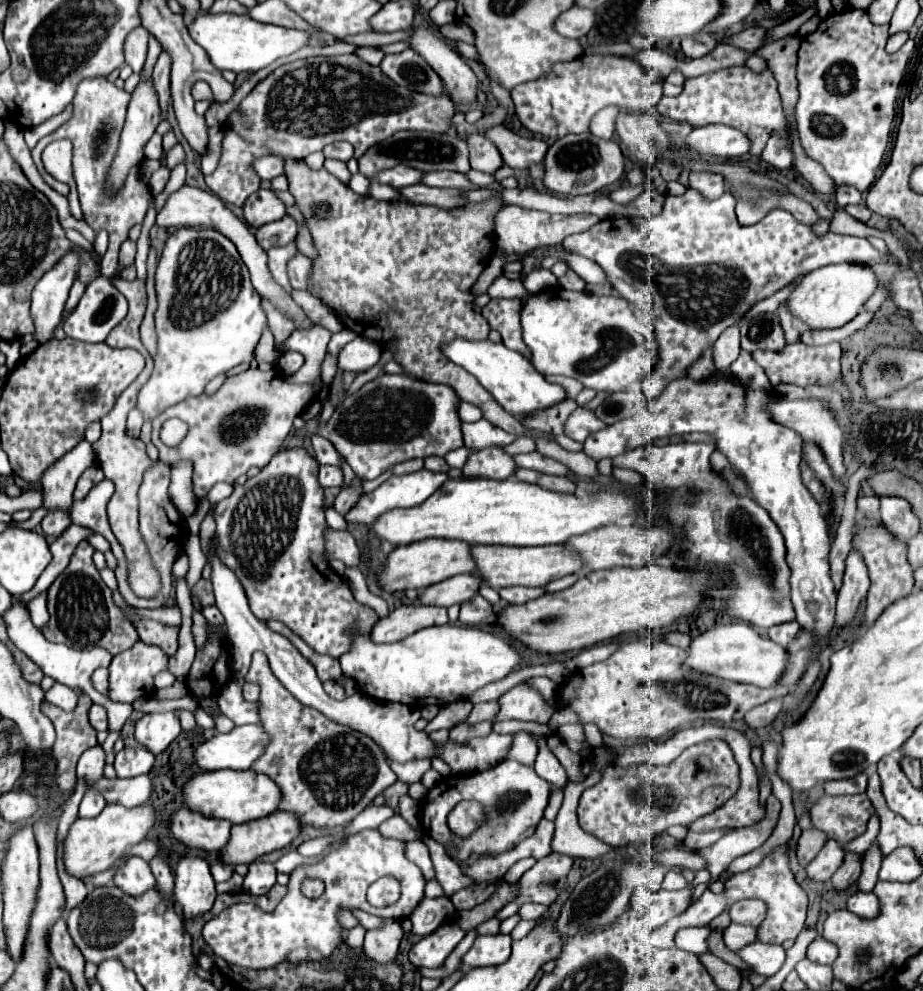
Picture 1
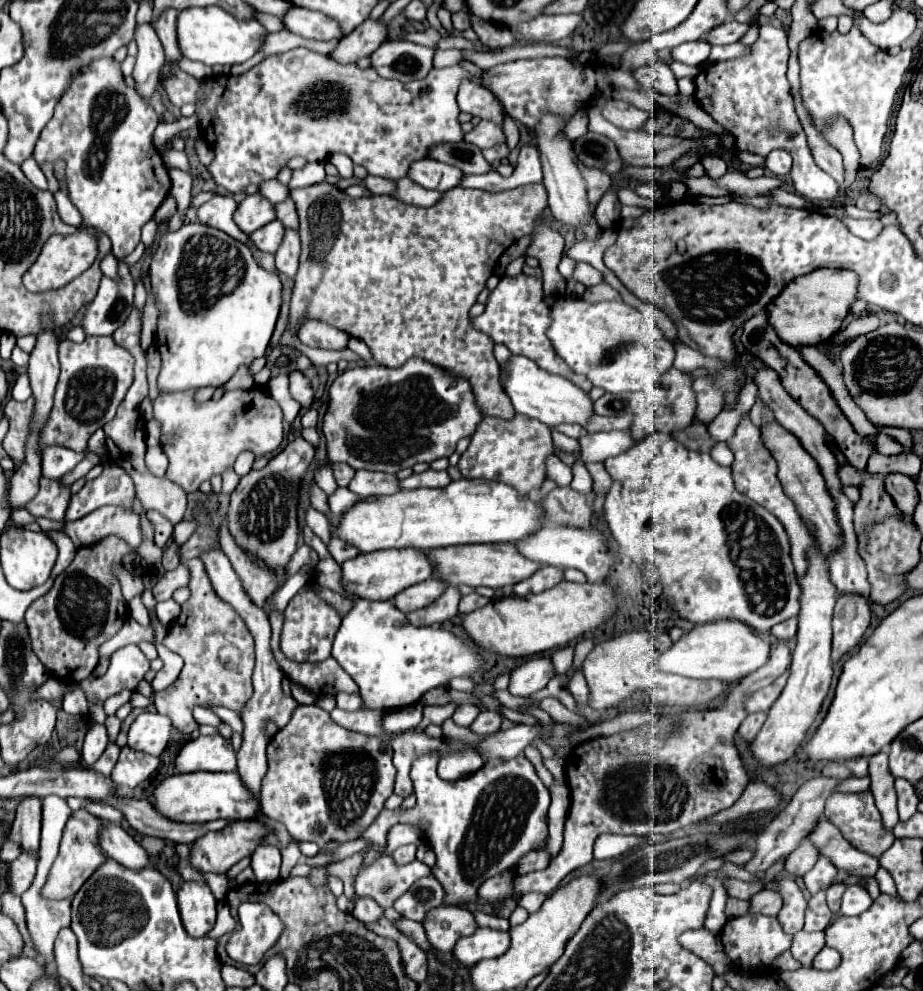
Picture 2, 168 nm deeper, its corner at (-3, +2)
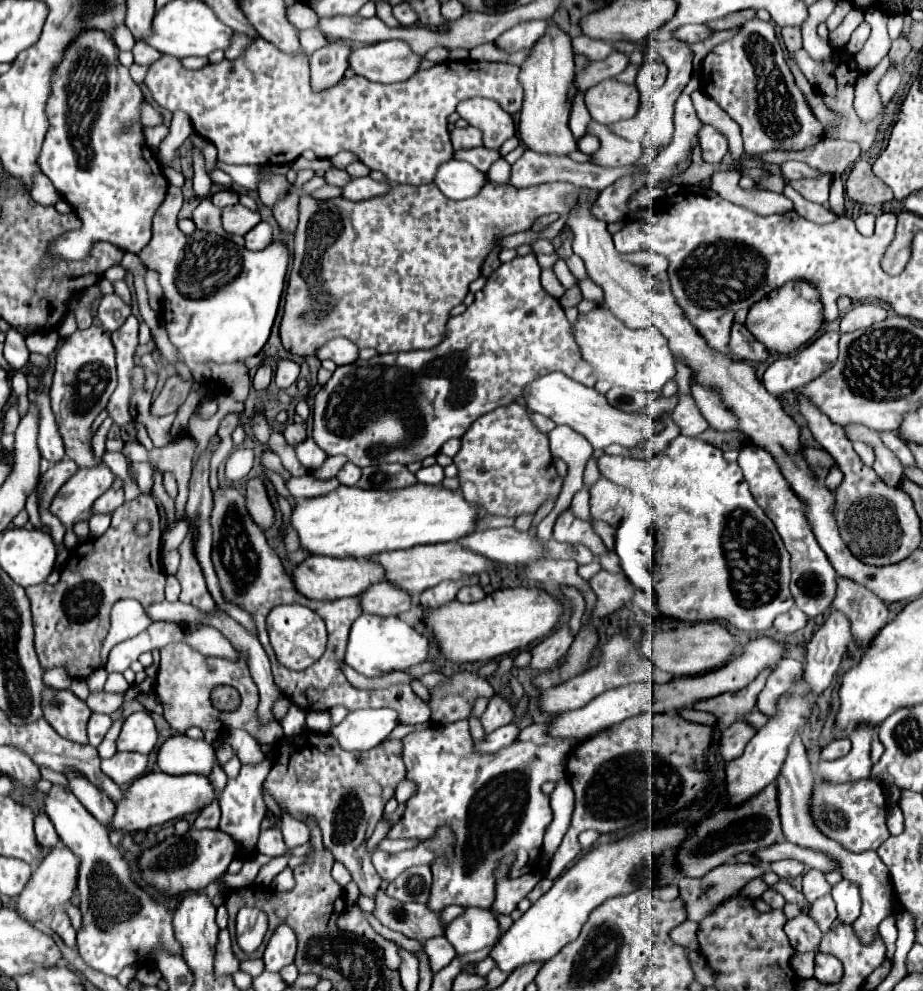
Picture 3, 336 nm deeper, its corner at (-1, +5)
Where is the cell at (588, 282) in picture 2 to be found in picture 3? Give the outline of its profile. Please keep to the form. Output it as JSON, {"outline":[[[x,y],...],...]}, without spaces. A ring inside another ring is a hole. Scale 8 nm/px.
{"outline":[[[585,278],[585,280],[579,280],[579,288],[583,292],[583,298],[589,298],[589,300],[599,300],[603,298],[603,290],[591,280],[591,278]]]}

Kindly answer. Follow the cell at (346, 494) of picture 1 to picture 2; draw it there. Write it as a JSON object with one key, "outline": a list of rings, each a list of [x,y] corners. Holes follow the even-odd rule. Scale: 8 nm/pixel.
{"outline":[[[357,471],[353,481],[349,483],[349,489],[357,493],[359,497],[371,497],[371,495],[393,495],[399,491],[399,479],[391,473],[379,473],[379,471]]]}

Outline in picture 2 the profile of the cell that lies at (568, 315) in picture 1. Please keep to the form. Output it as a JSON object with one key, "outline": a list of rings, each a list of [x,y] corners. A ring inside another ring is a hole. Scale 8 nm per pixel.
{"outline":[[[565,297],[551,307],[551,317],[553,323],[547,337],[555,351],[569,367],[609,393],[655,387],[673,365],[675,347],[661,335],[653,321],[647,321],[641,311],[621,299],[587,303],[583,299]]]}

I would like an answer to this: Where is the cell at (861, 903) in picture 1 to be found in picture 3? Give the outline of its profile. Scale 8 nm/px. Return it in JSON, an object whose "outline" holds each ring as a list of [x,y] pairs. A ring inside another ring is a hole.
{"outline":[[[841,880],[839,884],[833,886],[831,890],[833,900],[837,904],[837,920],[851,924],[859,918],[861,914],[861,898],[859,898],[859,888],[847,880]]]}

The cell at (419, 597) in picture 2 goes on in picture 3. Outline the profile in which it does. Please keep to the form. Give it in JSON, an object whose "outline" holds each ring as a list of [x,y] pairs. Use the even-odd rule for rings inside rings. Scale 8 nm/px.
{"outline":[[[381,582],[377,586],[371,586],[371,590],[367,590],[361,596],[361,602],[365,612],[381,616],[399,616],[401,612],[413,606],[411,594],[407,594],[405,590],[397,588],[391,582]]]}

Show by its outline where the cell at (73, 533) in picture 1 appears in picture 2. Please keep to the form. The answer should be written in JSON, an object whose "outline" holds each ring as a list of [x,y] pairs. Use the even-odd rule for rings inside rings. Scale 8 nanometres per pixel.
{"outline":[[[115,505],[99,507],[93,513],[67,523],[63,531],[69,533],[73,543],[83,545],[91,545],[107,535],[121,535],[133,547],[133,551],[137,551],[141,545],[139,515]]]}

